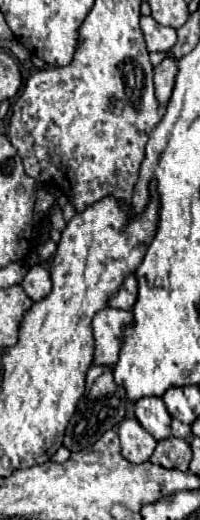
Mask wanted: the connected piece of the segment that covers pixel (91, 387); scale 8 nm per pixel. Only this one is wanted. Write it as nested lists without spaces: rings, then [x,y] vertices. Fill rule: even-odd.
[[[91,365],[91,369],[87,371],[87,379],[85,379],[85,393],[77,405],[73,419],[69,421],[69,425],[65,429],[63,447],[67,447],[71,453],[75,453],[79,449],[85,449],[87,445],[93,445],[105,431],[115,429],[123,421],[125,405],[127,405],[125,391],[123,391],[123,387],[117,387],[117,383],[113,381],[111,367]]]

